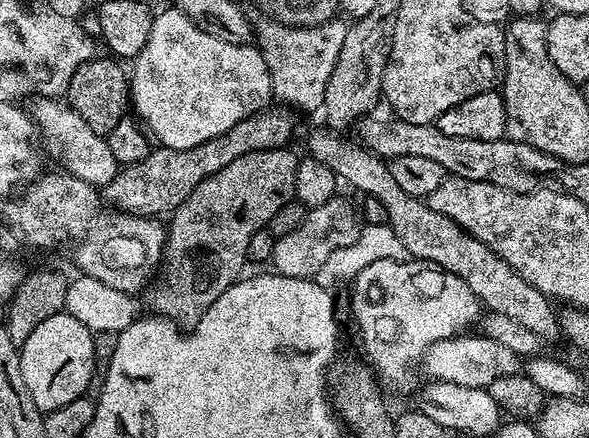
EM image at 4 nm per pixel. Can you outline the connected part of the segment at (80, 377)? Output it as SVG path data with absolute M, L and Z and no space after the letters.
M59 313L48 317L48 321L40 321L36 329L28 337L28 341L20 344L20 374L24 376L24 385L28 385L28 393L32 393L32 401L45 413L66 407L70 403L83 398L87 394L86 386L90 378L96 375L94 370L94 336L91 331L76 319L76 317Z

